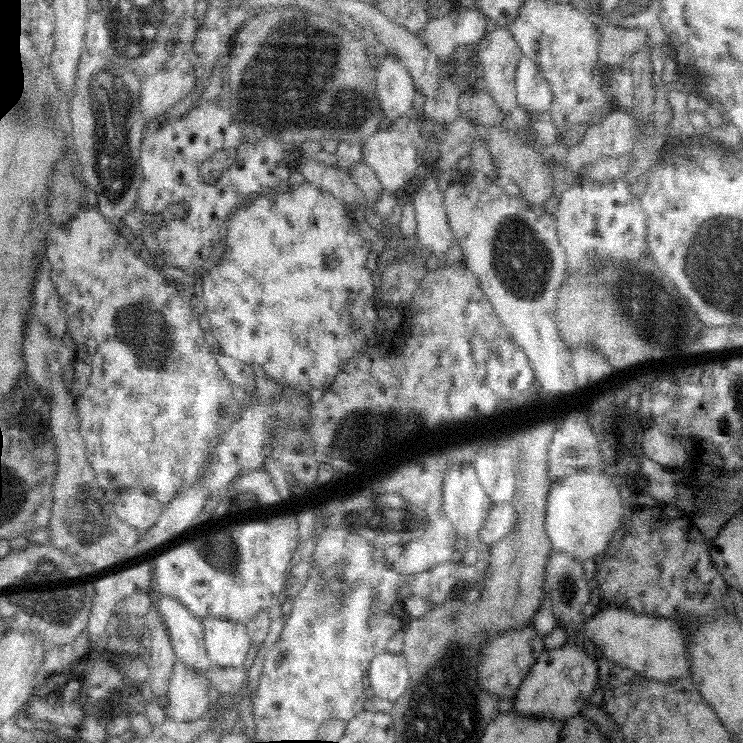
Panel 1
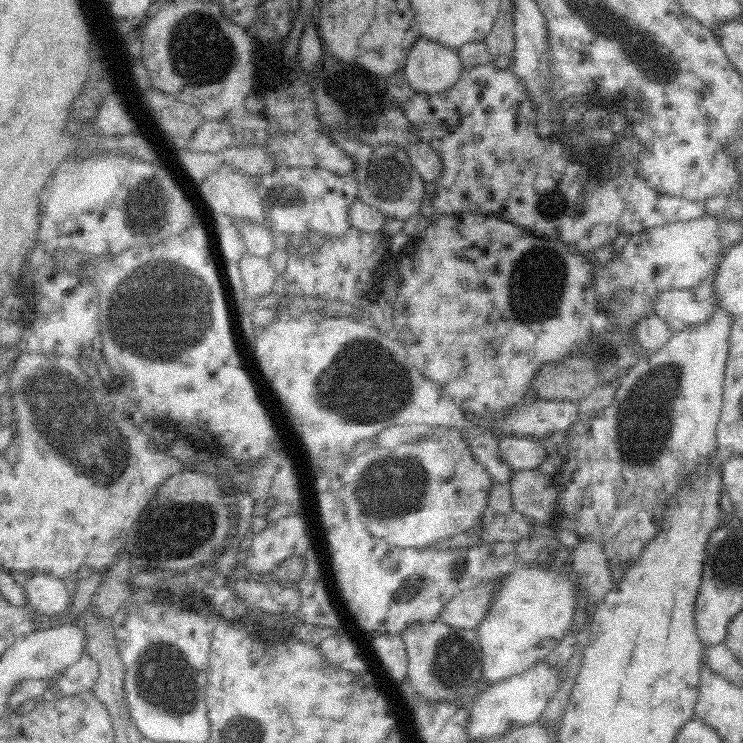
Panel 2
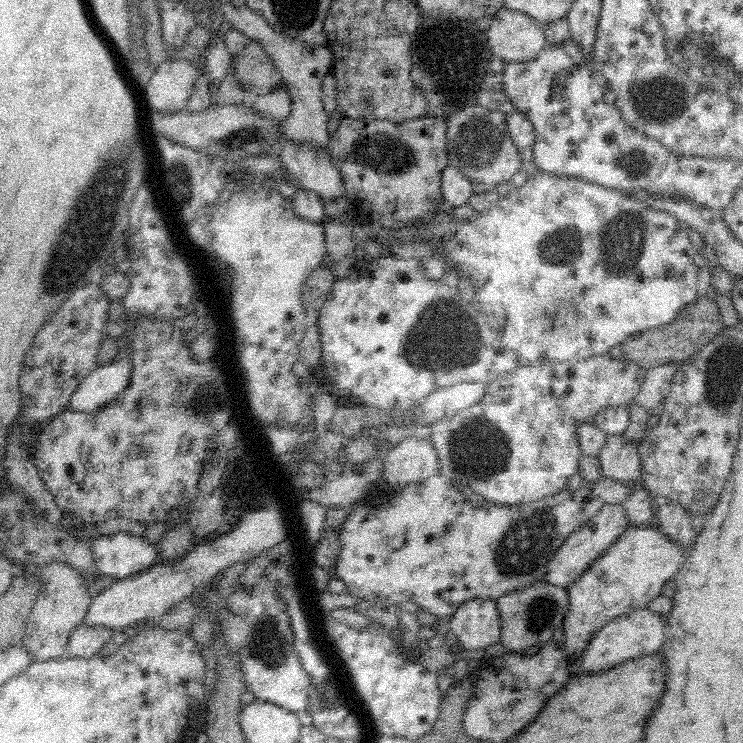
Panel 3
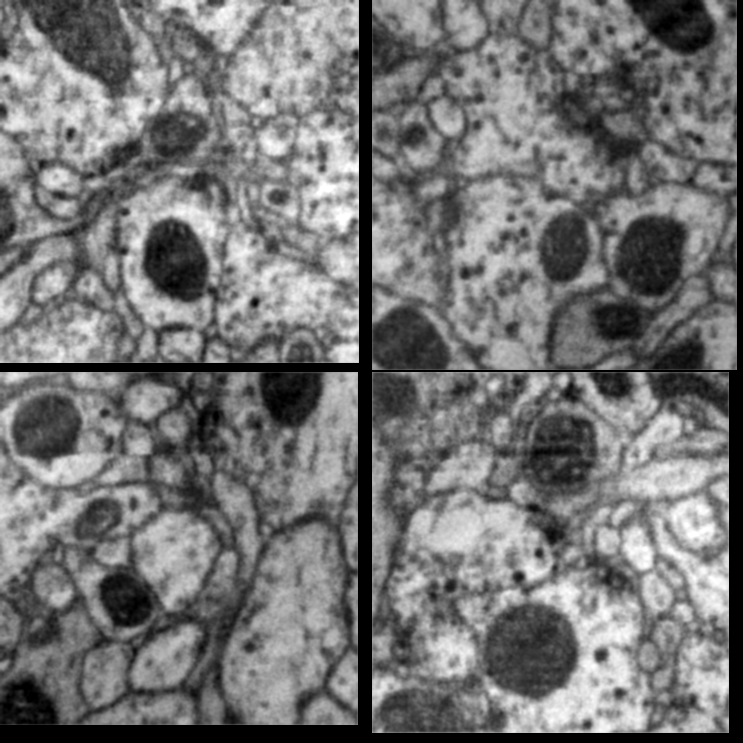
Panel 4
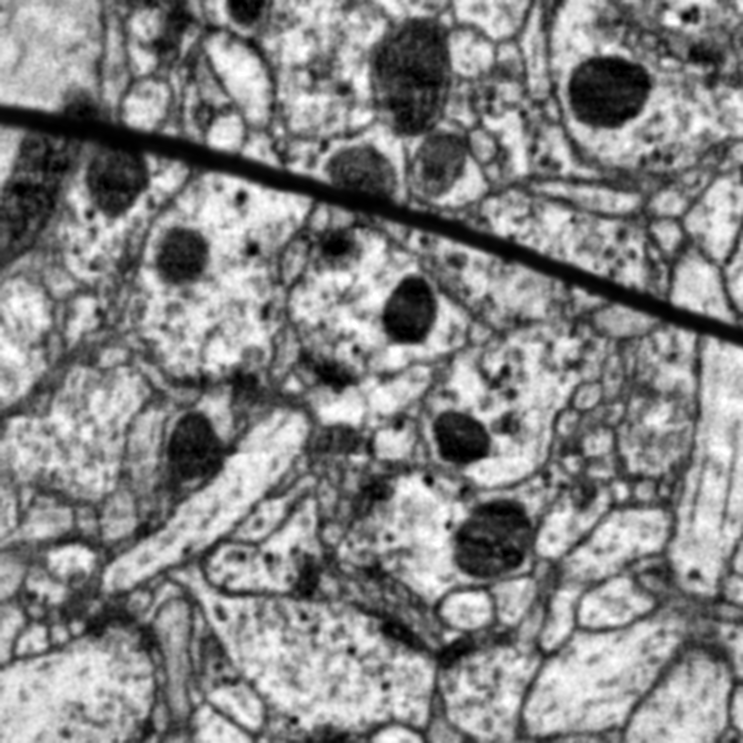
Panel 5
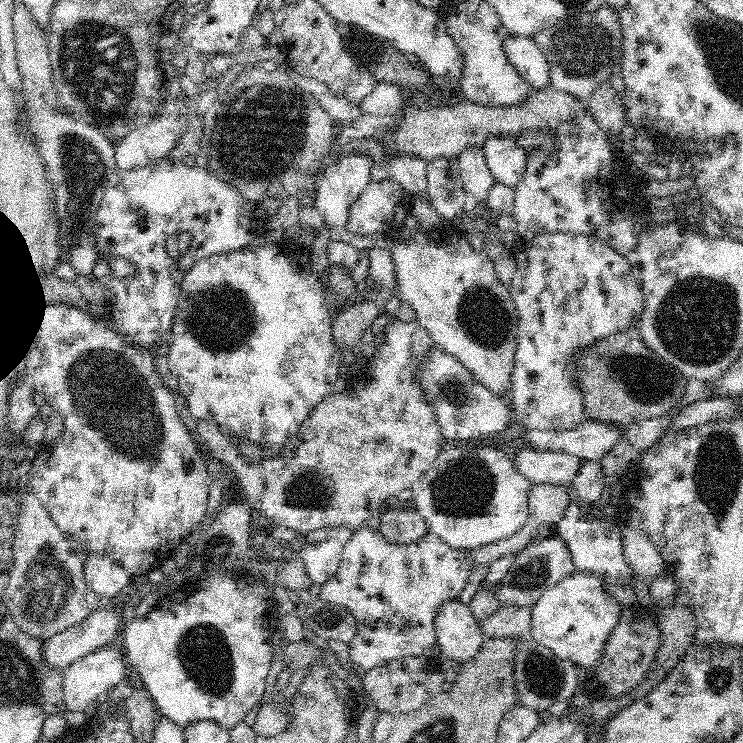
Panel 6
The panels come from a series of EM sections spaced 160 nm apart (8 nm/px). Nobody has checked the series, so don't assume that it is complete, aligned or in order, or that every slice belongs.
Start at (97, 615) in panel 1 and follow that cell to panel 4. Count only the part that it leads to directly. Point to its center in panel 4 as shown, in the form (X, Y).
(55, 280)

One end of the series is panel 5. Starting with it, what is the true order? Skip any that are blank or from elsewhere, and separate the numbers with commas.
5, 3, 2, 4, 6, 1

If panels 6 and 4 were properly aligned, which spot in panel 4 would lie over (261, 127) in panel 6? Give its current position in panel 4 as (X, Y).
(558, 462)

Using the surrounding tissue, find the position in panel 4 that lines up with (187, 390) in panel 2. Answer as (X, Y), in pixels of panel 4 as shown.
(557, 727)

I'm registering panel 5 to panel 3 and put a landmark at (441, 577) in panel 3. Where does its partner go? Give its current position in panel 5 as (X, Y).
(420, 563)

